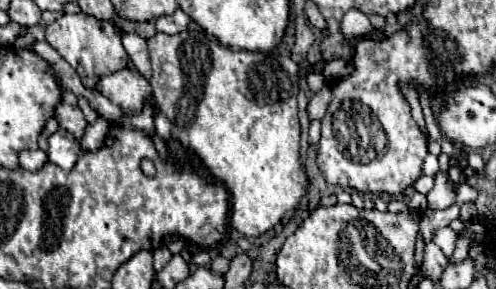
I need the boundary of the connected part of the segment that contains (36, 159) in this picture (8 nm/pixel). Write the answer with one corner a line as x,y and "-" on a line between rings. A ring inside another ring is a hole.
22,150
18,156
18,166
30,172
36,172
38,168
42,168
42,164
48,160
46,152
42,150

